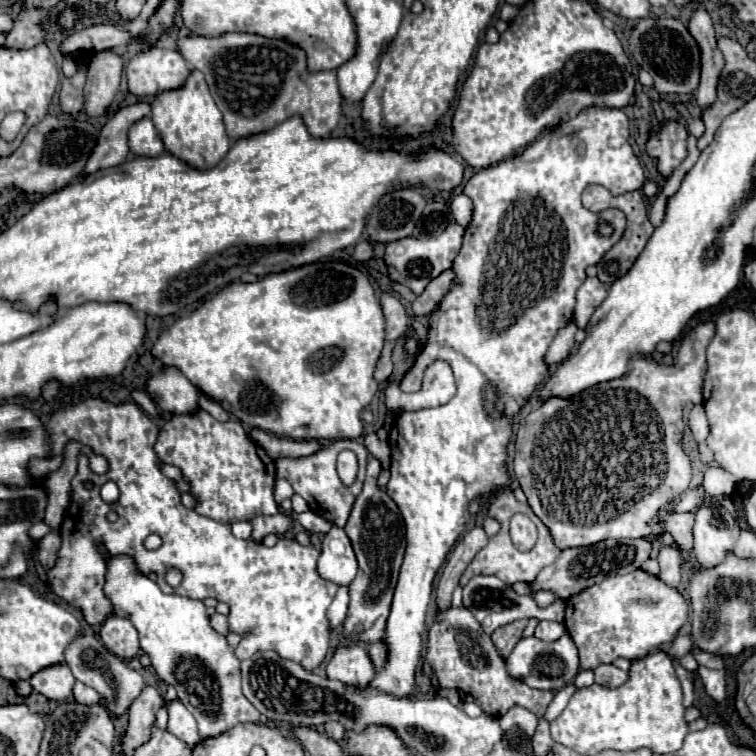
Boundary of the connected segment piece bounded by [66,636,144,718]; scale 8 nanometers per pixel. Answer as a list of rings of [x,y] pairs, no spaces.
[[[94,636],[76,638],[66,650],[66,664],[78,682],[94,688],[100,694],[100,702],[106,704],[106,710],[114,718],[122,718],[144,688],[144,678],[140,676],[140,672],[132,670],[124,660],[110,654]]]

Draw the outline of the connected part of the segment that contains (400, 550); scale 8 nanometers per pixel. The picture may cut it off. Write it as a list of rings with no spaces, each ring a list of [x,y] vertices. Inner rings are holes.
[[[372,458],[368,462],[364,488],[356,498],[352,514],[344,526],[358,558],[358,574],[350,584],[350,606],[344,622],[344,636],[358,638],[362,642],[376,642],[382,638],[406,550],[406,530],[402,514],[394,500],[384,490],[380,490],[376,482],[380,470],[380,462]]]

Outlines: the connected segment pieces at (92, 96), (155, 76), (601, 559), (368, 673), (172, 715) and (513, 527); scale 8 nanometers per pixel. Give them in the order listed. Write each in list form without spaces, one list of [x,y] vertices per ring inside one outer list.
[[[96,52],[84,86],[84,112],[88,118],[104,116],[112,104],[122,76],[122,56],[114,52]]]
[[[150,48],[138,52],[126,68],[130,92],[142,98],[182,88],[188,76],[190,66],[186,60],[182,60],[182,54],[178,50],[166,48]]]
[[[644,538],[638,540],[604,540],[598,542],[594,546],[586,546],[586,548],[568,548],[562,550],[560,558],[542,568],[542,572],[536,576],[534,582],[530,582],[532,594],[540,592],[540,590],[550,590],[552,594],[556,594],[558,598],[566,600],[578,592],[582,592],[584,588],[602,582],[608,574],[628,574],[634,572],[636,568],[642,568],[642,564],[650,558],[650,542]]]
[[[350,644],[336,648],[330,664],[326,666],[326,676],[330,676],[330,680],[364,688],[370,684],[370,680],[374,680],[376,672],[366,654],[366,648],[362,644]]]
[[[172,700],[168,704],[168,730],[180,740],[184,740],[190,748],[194,748],[200,742],[196,720],[180,700]]]
[[[516,514],[510,522],[510,538],[518,550],[530,550],[534,540],[534,524],[522,522],[522,518],[528,518],[524,514]]]

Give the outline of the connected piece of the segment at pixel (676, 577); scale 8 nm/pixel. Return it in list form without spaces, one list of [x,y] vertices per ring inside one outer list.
[[[676,544],[672,546],[664,546],[658,554],[658,562],[660,562],[660,580],[664,584],[670,584],[670,588],[678,588],[682,574],[680,574],[680,550]]]

